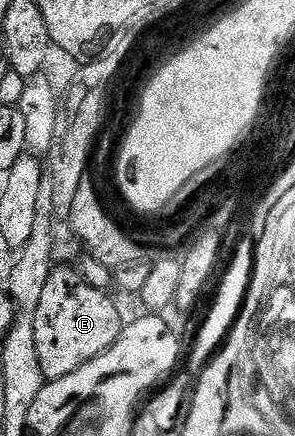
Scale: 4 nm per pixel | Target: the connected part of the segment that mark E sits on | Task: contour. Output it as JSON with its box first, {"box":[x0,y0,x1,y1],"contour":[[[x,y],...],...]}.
{"box":[33,267,125,381],"contour":[[[74,267],[52,268],[41,302],[37,302],[33,322],[33,342],[37,342],[37,358],[41,361],[44,381],[73,374],[73,370],[85,366],[85,362],[93,362],[93,358],[105,354],[105,350],[119,341],[125,320],[119,317],[119,308],[109,297],[106,291],[87,285]]]}

